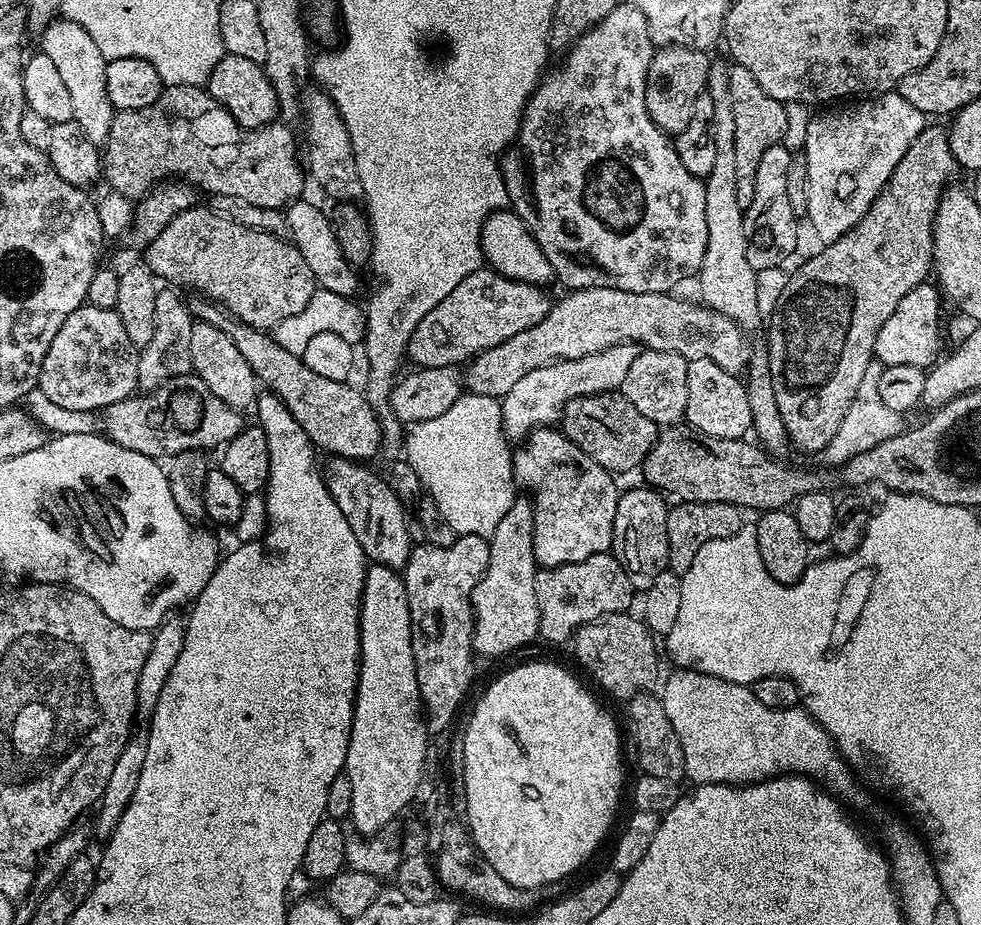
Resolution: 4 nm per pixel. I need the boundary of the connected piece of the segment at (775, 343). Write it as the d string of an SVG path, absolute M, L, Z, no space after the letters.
M929 123L922 134L910 142L910 150L902 154L902 162L894 166L894 174L890 174L886 186L860 221L845 236L814 253L785 282L776 300L772 321L768 324L767 375L774 386L778 414L782 414L789 441L804 452L820 454L837 433L856 399L866 366L874 359L878 330L882 330L886 318L894 314L898 302L902 302L914 286L925 283L933 271L932 231L936 211L944 189L953 183L952 175L958 172L947 131L936 124L939 123Z

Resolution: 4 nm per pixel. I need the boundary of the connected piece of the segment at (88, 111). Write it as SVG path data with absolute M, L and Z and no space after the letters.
M63 18L53 20L39 40L39 51L46 58L50 58L50 62L54 62L54 67L58 70L66 90L70 90L70 103L74 109L72 119L78 122L78 126L82 126L90 142L94 142L97 146L104 145L110 134L114 109L106 94L108 61L105 60L102 50L98 50L94 38L90 38L90 34L82 30L82 26Z

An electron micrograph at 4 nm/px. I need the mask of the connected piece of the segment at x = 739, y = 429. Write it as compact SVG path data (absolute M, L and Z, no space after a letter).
M710 358L690 360L686 370L686 410L684 411L687 427L694 428L702 434L710 434L714 438L745 439L752 432L752 411L748 389L745 381L742 382L740 379L737 373L722 370L718 362L710 362Z

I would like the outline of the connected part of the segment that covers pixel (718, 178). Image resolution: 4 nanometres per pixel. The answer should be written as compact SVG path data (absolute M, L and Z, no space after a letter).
M713 67L708 74L706 95L714 98L714 166L704 181L706 190L706 254L698 273L703 303L718 314L726 314L740 328L751 330L760 320L760 296L756 293L758 274L746 262L746 230L744 229L744 209L738 206L738 173L734 158L734 110L728 97L728 74L722 67Z

